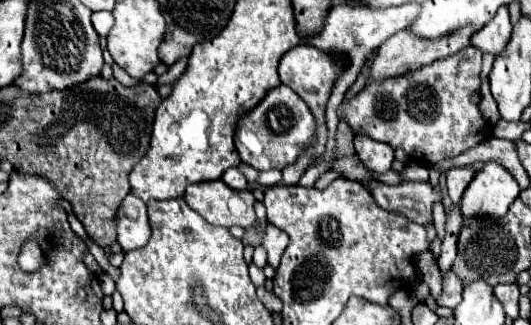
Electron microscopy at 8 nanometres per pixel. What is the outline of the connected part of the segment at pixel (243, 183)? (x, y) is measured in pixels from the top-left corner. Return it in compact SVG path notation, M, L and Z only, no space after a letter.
M229 168L229 170L221 176L221 180L223 180L227 186L231 186L233 190L245 190L245 188L249 188L249 182L245 180L245 176L243 176L237 168Z

